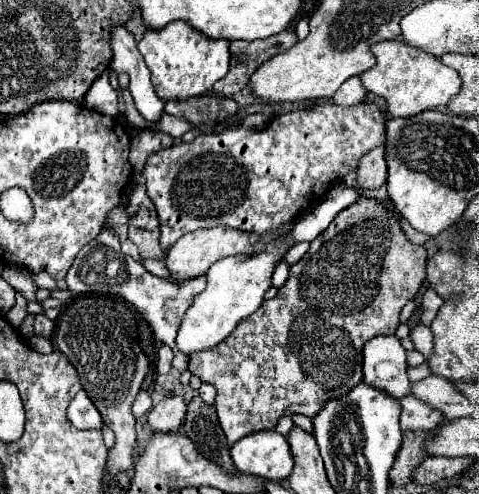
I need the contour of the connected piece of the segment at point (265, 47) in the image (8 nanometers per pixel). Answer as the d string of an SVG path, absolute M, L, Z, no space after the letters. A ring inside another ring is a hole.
M287 28L279 34L273 34L265 40L253 40L253 42L245 42L245 40L235 40L231 42L231 68L229 74L225 78L221 78L221 82L217 82L217 86L213 86L215 93L221 96L233 96L239 90L243 90L247 86L247 80L251 78L251 74L271 56L289 50L291 46L295 46L297 36L295 30Z

